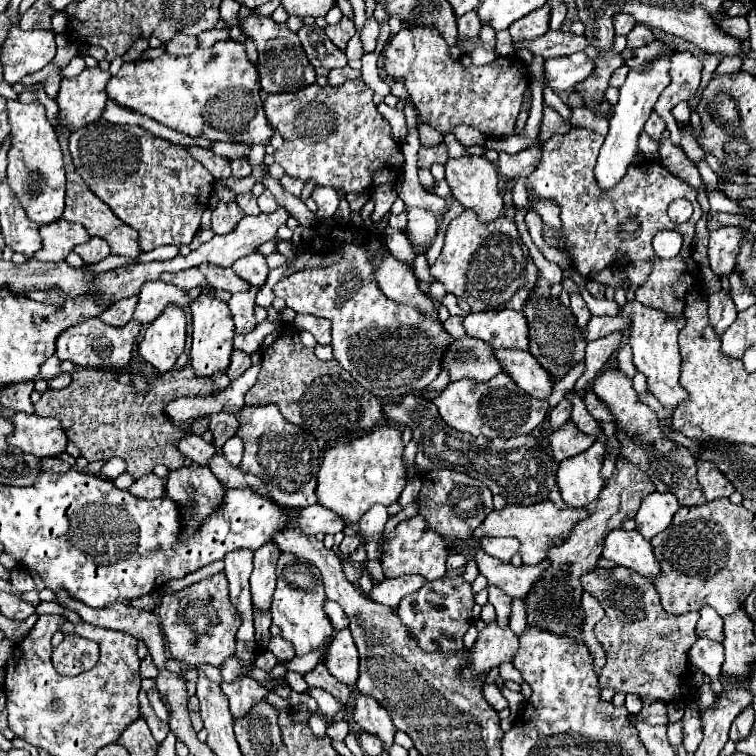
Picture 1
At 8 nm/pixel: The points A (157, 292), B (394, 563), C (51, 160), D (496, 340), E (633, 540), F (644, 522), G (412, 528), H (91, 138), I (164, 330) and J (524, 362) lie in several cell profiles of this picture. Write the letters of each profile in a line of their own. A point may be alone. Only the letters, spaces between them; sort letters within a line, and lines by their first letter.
A
B G
C
D
E
F
H
I
J

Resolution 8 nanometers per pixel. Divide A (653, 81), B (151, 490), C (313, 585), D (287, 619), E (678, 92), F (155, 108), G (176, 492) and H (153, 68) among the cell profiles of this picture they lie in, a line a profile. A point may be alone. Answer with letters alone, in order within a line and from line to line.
A
B
C D
E
F H
G

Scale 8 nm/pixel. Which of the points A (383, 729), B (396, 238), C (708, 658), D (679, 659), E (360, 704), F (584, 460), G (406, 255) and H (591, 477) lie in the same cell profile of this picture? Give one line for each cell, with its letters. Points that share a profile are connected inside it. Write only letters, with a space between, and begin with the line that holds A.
A E
B G
C
D
F H

